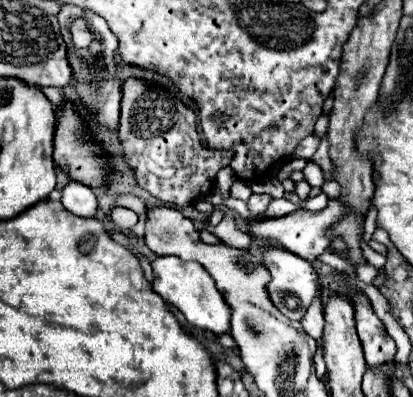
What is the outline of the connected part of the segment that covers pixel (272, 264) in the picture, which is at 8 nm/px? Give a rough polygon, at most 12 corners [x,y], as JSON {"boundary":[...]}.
{"boundary":[[282,246],[262,264],[272,304],[300,320],[318,292],[312,264]]}

